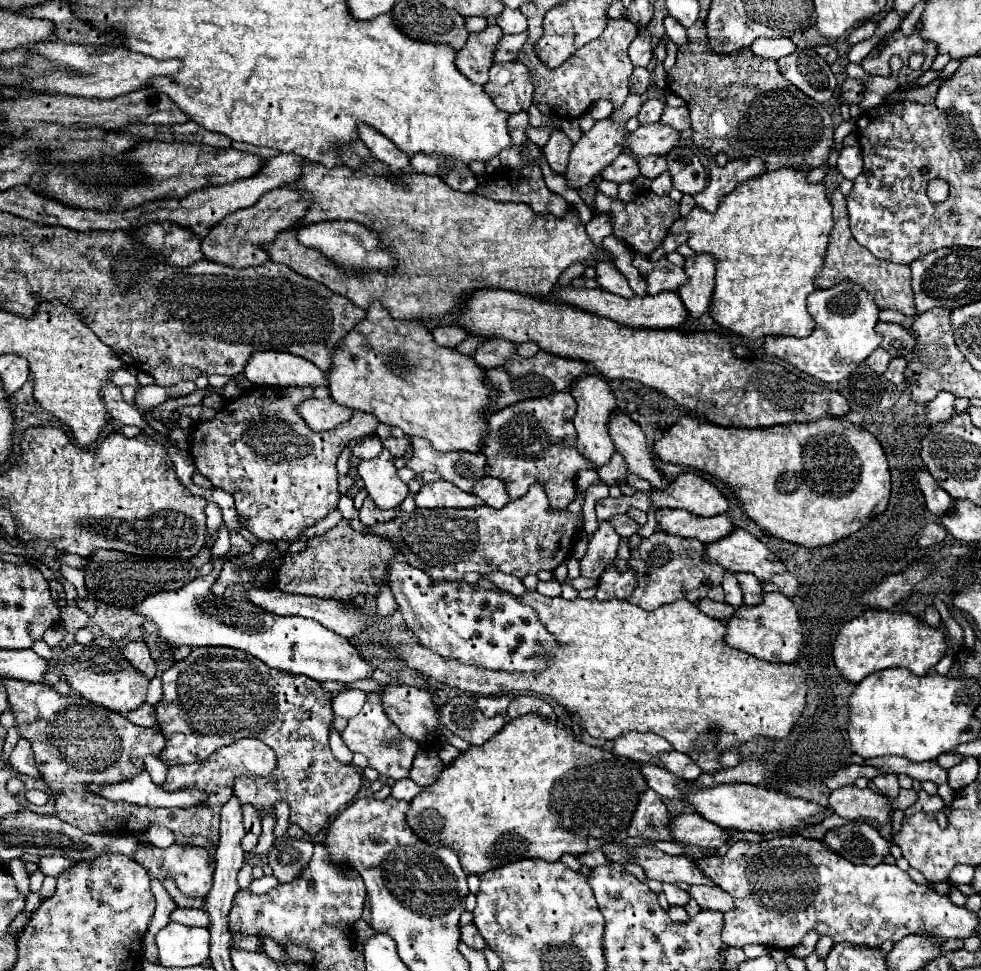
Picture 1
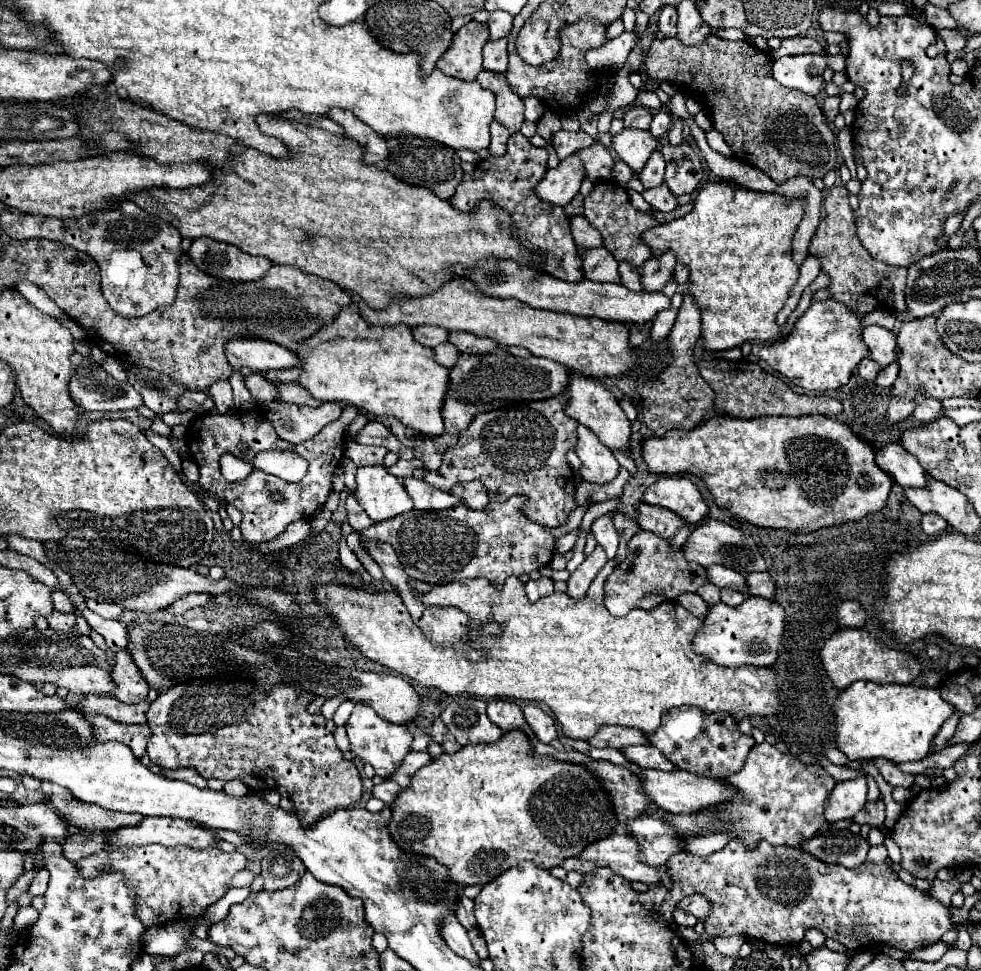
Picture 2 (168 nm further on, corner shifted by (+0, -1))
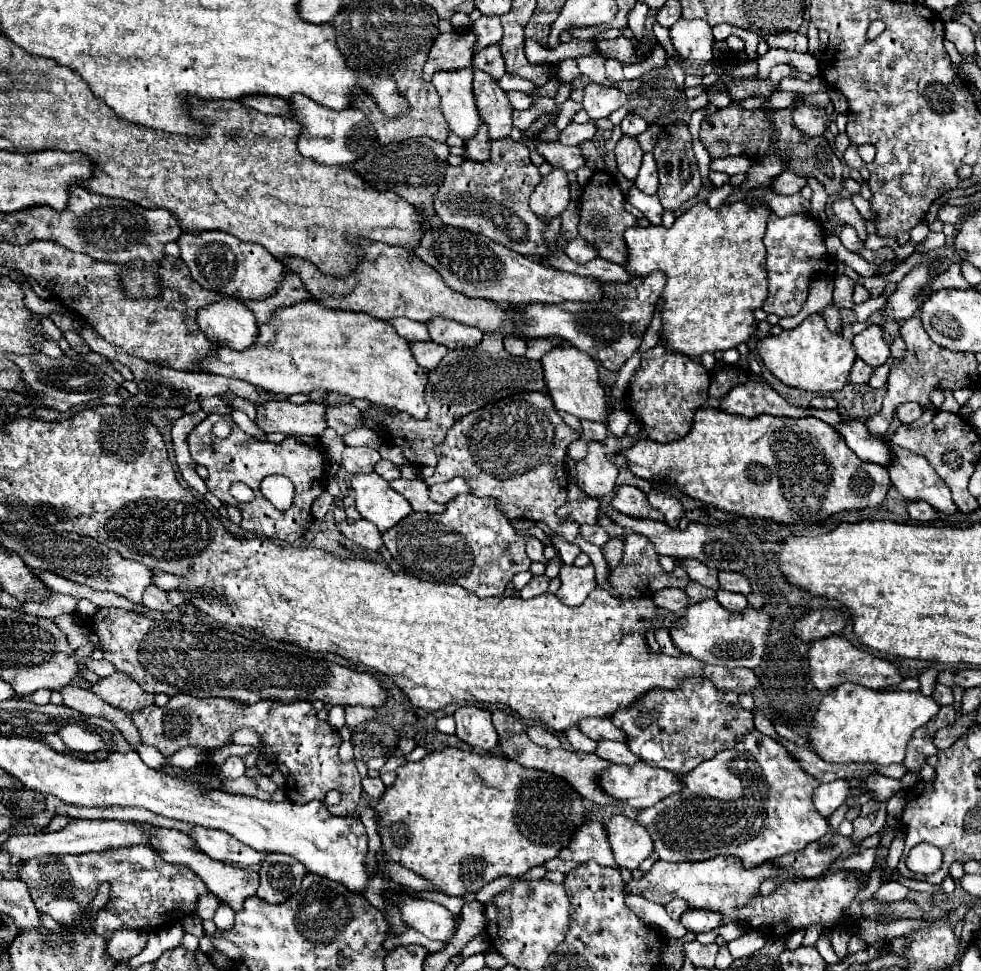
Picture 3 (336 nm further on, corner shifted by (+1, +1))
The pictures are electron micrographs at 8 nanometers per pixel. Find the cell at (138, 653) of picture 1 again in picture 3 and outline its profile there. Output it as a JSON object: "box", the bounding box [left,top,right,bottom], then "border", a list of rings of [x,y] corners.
{"box":[91,673,153,713],"border":[[[121,673],[101,679],[99,683],[95,683],[91,687],[91,691],[97,697],[101,697],[105,703],[109,703],[117,709],[123,709],[127,713],[133,713],[133,711],[143,709],[153,703],[153,695],[147,695],[145,691],[141,691],[141,687],[137,687],[137,683],[133,683],[131,679],[125,679],[125,675],[121,675]]]}

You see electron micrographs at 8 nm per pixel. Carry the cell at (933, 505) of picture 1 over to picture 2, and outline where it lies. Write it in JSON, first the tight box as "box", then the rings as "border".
{"box":[876,445,928,487],"border":[[[886,445],[882,449],[876,449],[876,463],[902,487],[928,487],[928,473],[924,473],[918,459],[912,453],[908,453],[902,445]]]}

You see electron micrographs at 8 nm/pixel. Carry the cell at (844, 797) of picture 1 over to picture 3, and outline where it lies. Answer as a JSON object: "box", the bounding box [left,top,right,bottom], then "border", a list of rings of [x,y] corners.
{"box":[813,779,851,817],"border":[[[845,779],[819,785],[815,789],[815,793],[813,793],[813,807],[823,817],[829,817],[835,809],[839,809],[845,803],[845,799],[849,797],[849,793],[851,793],[851,787],[847,785]]]}

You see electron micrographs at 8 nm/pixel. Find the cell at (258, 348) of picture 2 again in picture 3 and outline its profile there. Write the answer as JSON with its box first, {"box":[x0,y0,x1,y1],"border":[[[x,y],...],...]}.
{"box":[197,299,257,349],"border":[[[221,299],[201,307],[197,325],[209,339],[233,349],[247,349],[257,339],[257,321],[251,309],[237,299]]]}

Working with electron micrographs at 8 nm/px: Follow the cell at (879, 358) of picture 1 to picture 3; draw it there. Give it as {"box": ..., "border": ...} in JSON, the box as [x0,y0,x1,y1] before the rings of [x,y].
{"box":[851,359,873,383],"border":[[[855,359],[855,365],[851,369],[851,383],[867,383],[869,375],[873,373],[873,369],[869,365],[863,363],[863,359]]]}

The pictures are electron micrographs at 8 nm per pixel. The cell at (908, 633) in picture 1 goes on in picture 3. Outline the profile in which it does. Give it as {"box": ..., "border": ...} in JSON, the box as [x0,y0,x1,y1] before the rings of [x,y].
{"box":[809,635,901,689],"border":[[[831,635],[825,639],[813,641],[809,649],[809,677],[817,689],[835,689],[845,681],[863,685],[867,689],[885,689],[897,685],[901,681],[901,673],[897,667],[885,659],[877,659],[875,655],[853,647],[845,637]]]}

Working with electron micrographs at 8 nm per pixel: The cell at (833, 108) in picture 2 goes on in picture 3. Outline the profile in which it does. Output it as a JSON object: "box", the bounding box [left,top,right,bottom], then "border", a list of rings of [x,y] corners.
{"box":[793,105,825,137],"border":[[[799,105],[793,109],[793,125],[809,137],[819,137],[825,133],[825,109]]]}

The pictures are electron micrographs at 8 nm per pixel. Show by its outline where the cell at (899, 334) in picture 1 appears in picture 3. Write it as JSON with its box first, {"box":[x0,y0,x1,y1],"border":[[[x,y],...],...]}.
{"box":[853,325,889,367],"border":[[[871,325],[863,333],[855,335],[853,347],[855,347],[857,357],[861,357],[871,367],[883,365],[889,357],[889,345],[883,341],[883,333],[879,325]]]}

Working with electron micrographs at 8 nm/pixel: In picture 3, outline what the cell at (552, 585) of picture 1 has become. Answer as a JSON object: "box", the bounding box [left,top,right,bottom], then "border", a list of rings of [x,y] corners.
{"box":[519,575,549,599],"border":[[[539,575],[539,577],[533,577],[519,593],[521,599],[531,599],[531,597],[537,597],[537,595],[543,595],[549,587],[549,579],[545,575]]]}

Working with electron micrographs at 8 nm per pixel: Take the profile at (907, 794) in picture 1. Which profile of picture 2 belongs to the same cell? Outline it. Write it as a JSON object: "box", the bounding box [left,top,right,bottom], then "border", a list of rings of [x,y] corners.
{"box":[854,799,886,827],"border":[[[876,799],[872,803],[866,803],[862,811],[858,811],[854,815],[854,821],[856,823],[866,823],[870,827],[880,827],[884,823],[884,813],[886,813],[886,805],[882,799]]]}

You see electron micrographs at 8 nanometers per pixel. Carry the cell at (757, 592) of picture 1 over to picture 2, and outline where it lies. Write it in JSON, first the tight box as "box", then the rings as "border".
{"box":[706,565,748,597],"border":[[[710,565],[706,567],[710,583],[718,585],[718,587],[730,587],[734,591],[740,591],[744,597],[748,595],[748,583],[746,577],[734,569],[728,569],[724,565]]]}

